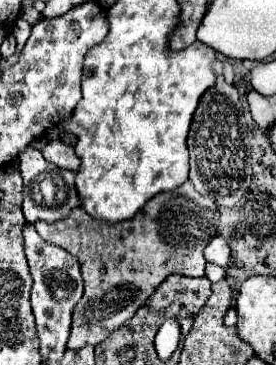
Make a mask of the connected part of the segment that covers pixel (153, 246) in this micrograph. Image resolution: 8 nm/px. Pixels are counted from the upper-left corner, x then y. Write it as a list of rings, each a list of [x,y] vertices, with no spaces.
[[[185,181],[181,187],[173,191],[153,197],[133,219],[117,225],[95,221],[83,209],[73,209],[65,219],[55,223],[35,223],[37,233],[49,245],[63,247],[79,261],[81,275],[85,279],[83,301],[79,301],[73,311],[71,337],[67,347],[81,349],[85,345],[97,345],[107,337],[111,337],[115,329],[123,327],[137,313],[137,309],[145,305],[147,297],[151,297],[151,293],[155,293],[159,283],[163,283],[169,275],[181,273],[187,277],[203,277],[207,265],[203,249],[207,247],[207,241],[211,241],[211,237],[217,235],[217,227],[219,227],[219,209],[215,201],[199,195],[189,181]]]

